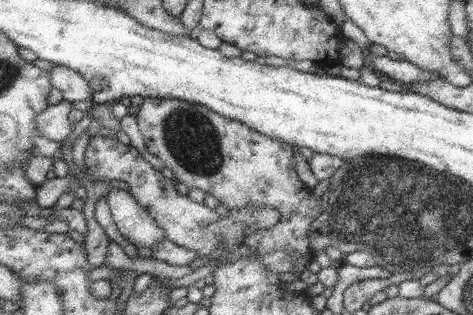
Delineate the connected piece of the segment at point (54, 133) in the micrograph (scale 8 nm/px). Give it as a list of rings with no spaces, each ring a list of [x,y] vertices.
[[[62,99],[56,104],[48,106],[38,117],[36,124],[40,132],[52,141],[64,141],[72,133],[72,123],[70,123],[70,111],[75,105],[66,99]]]

